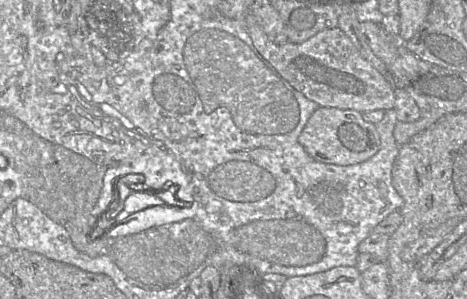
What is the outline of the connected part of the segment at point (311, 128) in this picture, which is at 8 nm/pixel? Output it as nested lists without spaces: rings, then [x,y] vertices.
[[[319,107],[301,134],[299,143],[316,161],[335,165],[354,165],[374,156],[380,148],[380,137],[374,123],[363,119],[362,113],[353,109]]]

